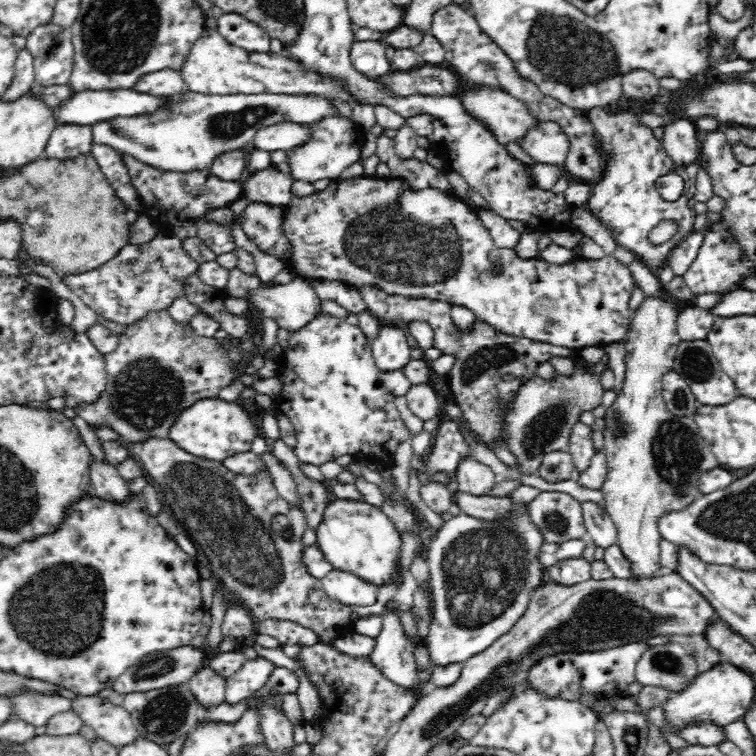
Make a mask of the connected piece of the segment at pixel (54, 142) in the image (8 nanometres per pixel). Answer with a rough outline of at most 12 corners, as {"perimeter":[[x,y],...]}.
{"perimeter":[[63,124],[42,157],[68,160],[92,146],[89,125]]}

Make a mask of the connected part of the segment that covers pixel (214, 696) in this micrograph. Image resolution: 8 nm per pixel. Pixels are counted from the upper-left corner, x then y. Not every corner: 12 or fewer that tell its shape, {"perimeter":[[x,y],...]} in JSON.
{"perimeter":[[208,667],[188,686],[206,710],[224,703],[226,679]]}

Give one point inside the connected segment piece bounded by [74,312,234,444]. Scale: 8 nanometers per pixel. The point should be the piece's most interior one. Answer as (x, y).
(160, 367)

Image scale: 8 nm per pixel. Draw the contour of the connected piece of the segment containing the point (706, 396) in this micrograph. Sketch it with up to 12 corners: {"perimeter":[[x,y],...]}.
{"perimeter":[[707,340],[681,341],[673,370],[701,405],[722,406],[736,385]]}

